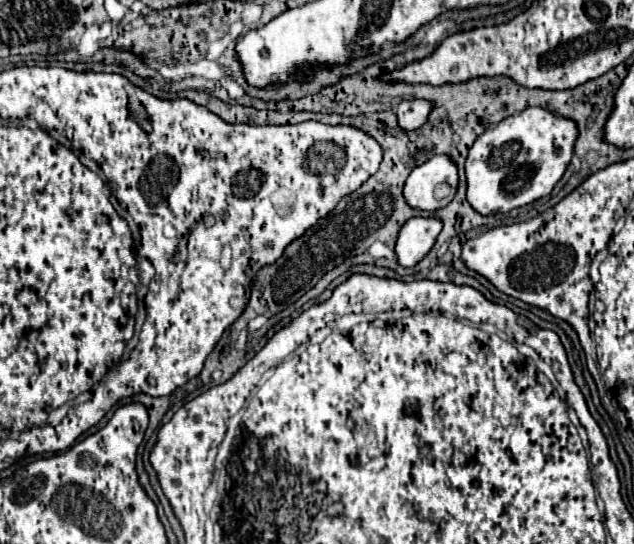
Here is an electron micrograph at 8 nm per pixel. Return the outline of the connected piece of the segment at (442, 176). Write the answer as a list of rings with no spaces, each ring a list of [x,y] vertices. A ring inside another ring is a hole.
[[[437,155],[411,171],[403,187],[403,197],[407,205],[413,209],[437,211],[451,201],[455,189],[457,189],[457,167],[453,165],[453,161],[449,161],[449,157]],[[439,183],[447,183],[453,189],[449,197],[435,199],[433,191]]]

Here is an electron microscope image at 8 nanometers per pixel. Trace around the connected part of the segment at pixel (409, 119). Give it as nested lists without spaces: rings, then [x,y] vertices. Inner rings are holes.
[[[411,99],[411,101],[401,101],[395,109],[397,123],[403,131],[413,131],[419,129],[427,121],[427,113],[431,111],[431,103],[425,99]]]

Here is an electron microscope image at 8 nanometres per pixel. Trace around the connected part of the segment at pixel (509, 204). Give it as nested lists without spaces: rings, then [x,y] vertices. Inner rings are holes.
[[[527,107],[525,111],[505,117],[499,125],[481,133],[471,145],[465,159],[465,177],[467,177],[467,203],[481,215],[507,213],[515,207],[533,203],[551,193],[555,183],[563,177],[571,157],[573,141],[577,137],[577,127],[565,117],[555,117],[551,111],[541,107]]]

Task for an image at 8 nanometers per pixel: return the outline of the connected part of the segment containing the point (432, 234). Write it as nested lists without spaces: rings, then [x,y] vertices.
[[[413,217],[409,219],[397,237],[395,253],[401,267],[413,267],[419,263],[433,247],[441,231],[441,221],[437,217]]]

